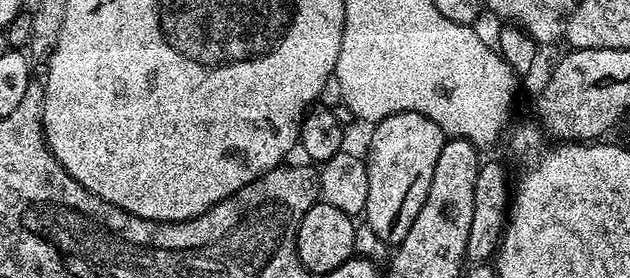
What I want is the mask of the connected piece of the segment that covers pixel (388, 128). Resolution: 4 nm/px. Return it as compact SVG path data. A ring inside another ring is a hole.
M399 112L384 120L375 121L372 141L368 144L368 181L366 206L362 213L363 223L385 246L399 246L406 238L426 194L430 190L430 178L434 178L434 165L446 139L444 132L426 114Z

